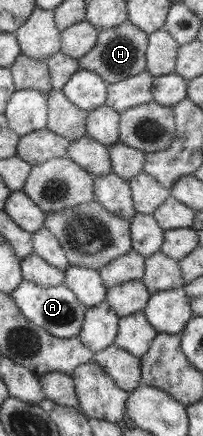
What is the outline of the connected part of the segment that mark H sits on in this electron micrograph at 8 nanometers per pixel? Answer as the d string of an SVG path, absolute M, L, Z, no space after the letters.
M130 19L124 24L102 30L97 42L86 56L79 59L82 69L98 73L106 82L117 83L132 78L147 70L147 48L149 34L136 26Z

